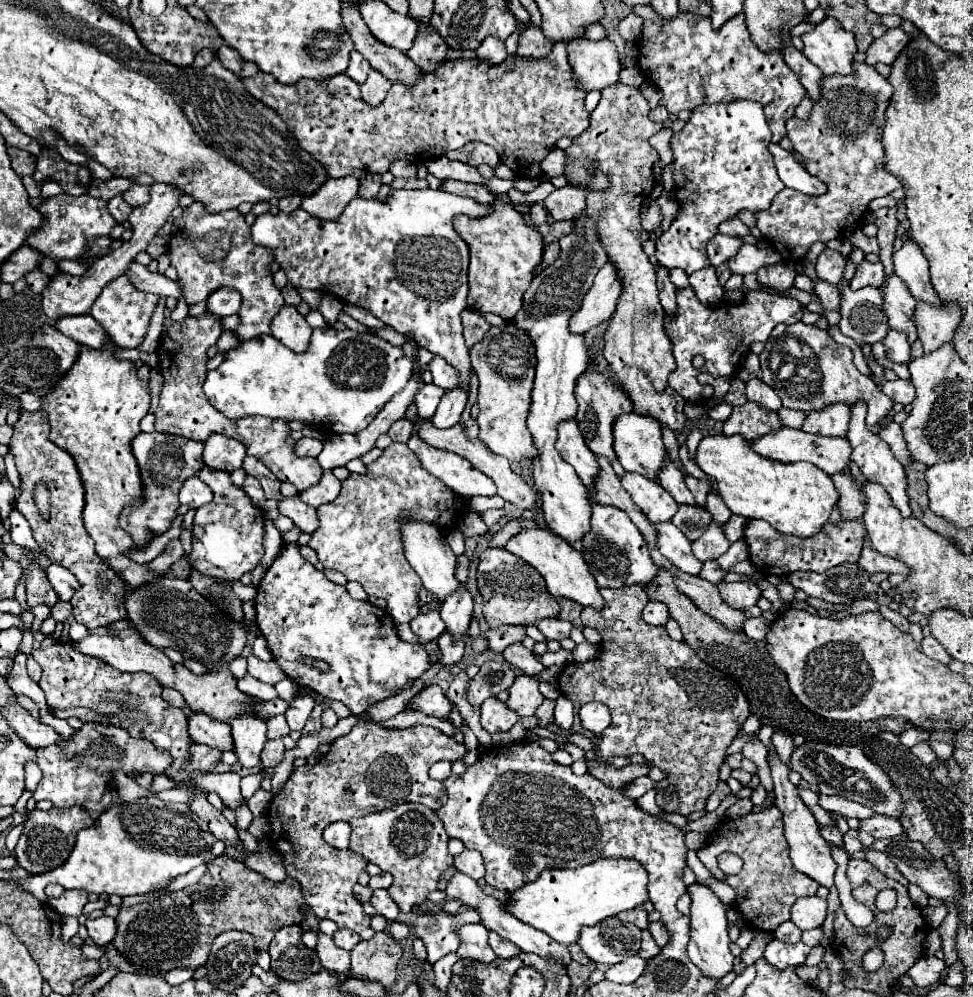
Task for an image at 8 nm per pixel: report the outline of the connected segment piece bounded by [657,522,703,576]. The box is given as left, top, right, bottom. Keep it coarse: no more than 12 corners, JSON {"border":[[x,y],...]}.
{"border":[[673,522],[657,526],[659,550],[679,570],[699,576],[703,562]]}

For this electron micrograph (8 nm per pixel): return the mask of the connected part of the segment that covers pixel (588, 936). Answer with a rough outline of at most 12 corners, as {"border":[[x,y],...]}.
{"border":[[619,918],[581,930],[577,944],[599,966],[635,956],[641,930]]}

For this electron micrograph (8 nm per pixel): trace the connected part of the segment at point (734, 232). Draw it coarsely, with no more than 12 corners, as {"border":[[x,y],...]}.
{"border":[[739,218],[723,222],[719,232],[729,236],[749,234],[747,228]]}

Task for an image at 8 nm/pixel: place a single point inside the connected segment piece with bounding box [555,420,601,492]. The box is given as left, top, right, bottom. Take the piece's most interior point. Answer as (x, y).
(570, 445)

